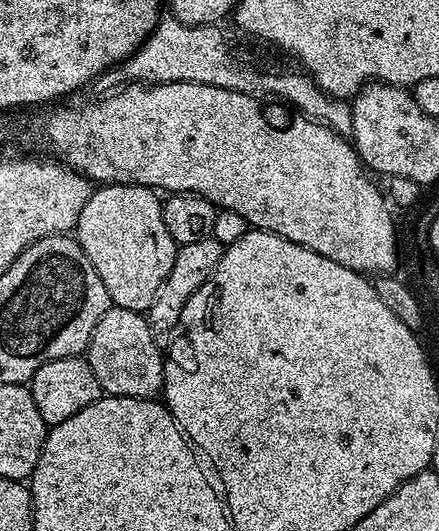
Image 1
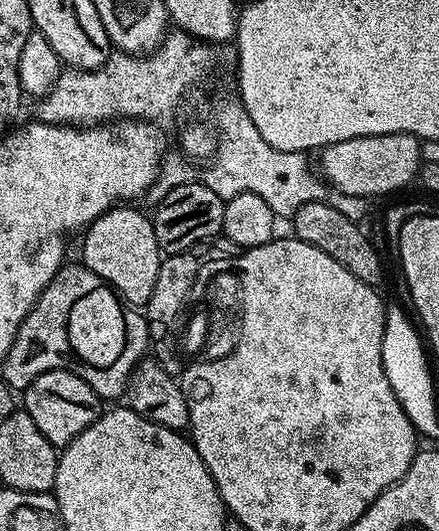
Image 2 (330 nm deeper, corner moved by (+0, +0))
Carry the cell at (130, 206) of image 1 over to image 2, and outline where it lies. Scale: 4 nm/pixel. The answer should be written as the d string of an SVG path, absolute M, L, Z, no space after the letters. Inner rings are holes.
M117 206L109 212L102 213L93 224L88 225L84 236L84 260L83 267L88 268L98 278L102 278L105 284L110 285L112 291L120 297L128 306L147 305L150 294L154 291L154 282L158 278L158 266L162 259L162 253L158 246L158 238L154 238L154 226L147 215L143 216L136 206Z

